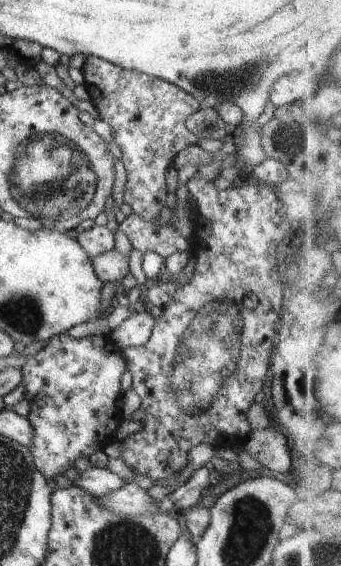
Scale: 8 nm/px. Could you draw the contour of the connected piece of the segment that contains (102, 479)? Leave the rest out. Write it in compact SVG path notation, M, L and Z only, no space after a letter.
M91 465L91 469L82 472L80 479L73 481L72 485L88 490L94 497L103 498L126 483L126 480L120 478L116 473L101 468L99 465Z

